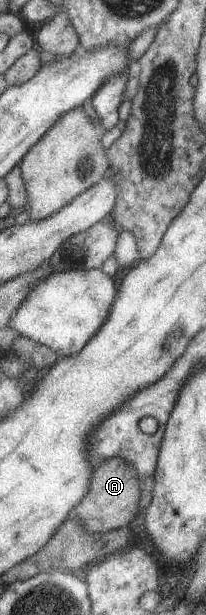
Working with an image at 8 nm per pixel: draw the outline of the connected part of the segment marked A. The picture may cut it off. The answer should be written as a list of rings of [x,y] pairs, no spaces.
[[[121,457],[107,459],[97,466],[96,473],[93,474],[92,490],[77,507],[73,508],[71,518],[81,519],[81,523],[93,533],[108,533],[127,527],[139,513],[141,491],[141,475],[133,467],[133,463]]]

